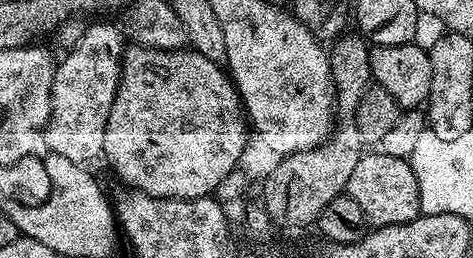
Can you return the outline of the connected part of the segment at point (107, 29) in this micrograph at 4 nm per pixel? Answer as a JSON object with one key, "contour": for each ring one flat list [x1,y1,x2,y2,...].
{"contour":[[98,20,95,26,86,26,79,40,72,48,67,49,66,59,57,63,54,83,51,88,51,114,45,127,45,149,51,154,64,156,72,160,90,164,93,158,101,159,104,148,104,128,108,128,108,112,112,112,112,100,116,100,116,88,122,75,122,55,124,34,108,20]]}

